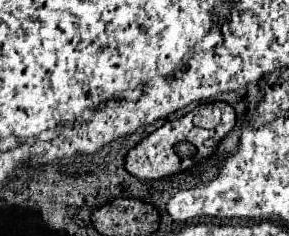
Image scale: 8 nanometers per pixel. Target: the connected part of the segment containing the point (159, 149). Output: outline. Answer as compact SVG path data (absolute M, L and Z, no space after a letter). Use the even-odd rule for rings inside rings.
M213 102L219 110L221 110L221 122L213 128L213 130L205 130L205 128L197 128L193 124L193 118L195 114L199 112L199 108L195 108L193 112L185 114L183 118L179 120L171 120L171 122L165 122L159 130L151 132L145 140L141 140L135 148L129 150L127 158L125 158L125 168L129 174L133 174L135 178L139 180L163 180L163 178L169 178L169 176L175 176L179 172L185 172L189 170L191 166L207 160L209 156L213 156L215 148L219 146L219 142L235 128L235 110L233 106L229 106L227 102ZM193 148L199 148L193 156Z

